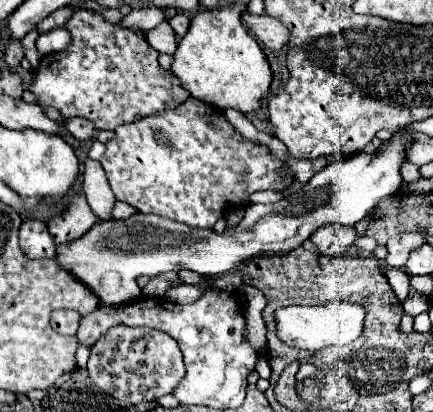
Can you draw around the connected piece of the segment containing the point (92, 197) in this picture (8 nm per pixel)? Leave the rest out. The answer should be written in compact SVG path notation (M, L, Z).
M86 159L84 161L84 195L88 199L88 205L100 219L110 219L112 207L114 207L114 193L106 181L104 169L98 161Z

